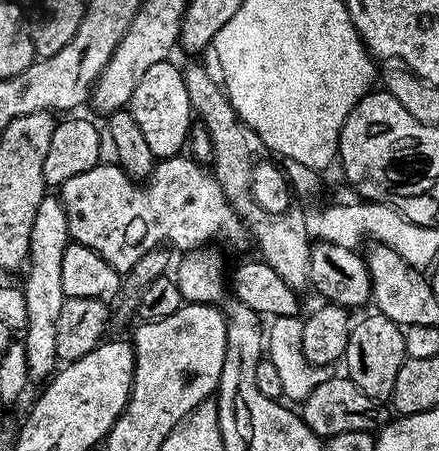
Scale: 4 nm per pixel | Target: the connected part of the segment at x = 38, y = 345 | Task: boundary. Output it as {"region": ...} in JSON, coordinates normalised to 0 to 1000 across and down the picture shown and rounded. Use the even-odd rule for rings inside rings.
{"region":[[[107,432],[91,441],[91,459],[82,468],[64,572],[68,608],[59,614],[59,632],[48,634],[68,701],[68,716],[55,732],[55,763],[59,785],[68,792],[68,843],[77,849],[103,847],[134,807],[128,787],[128,705],[134,703],[137,681],[146,681],[153,663],[146,619],[137,619],[137,592],[146,592],[146,557],[159,541],[164,537],[155,512],[155,477],[146,468],[141,439],[132,432]]]}

